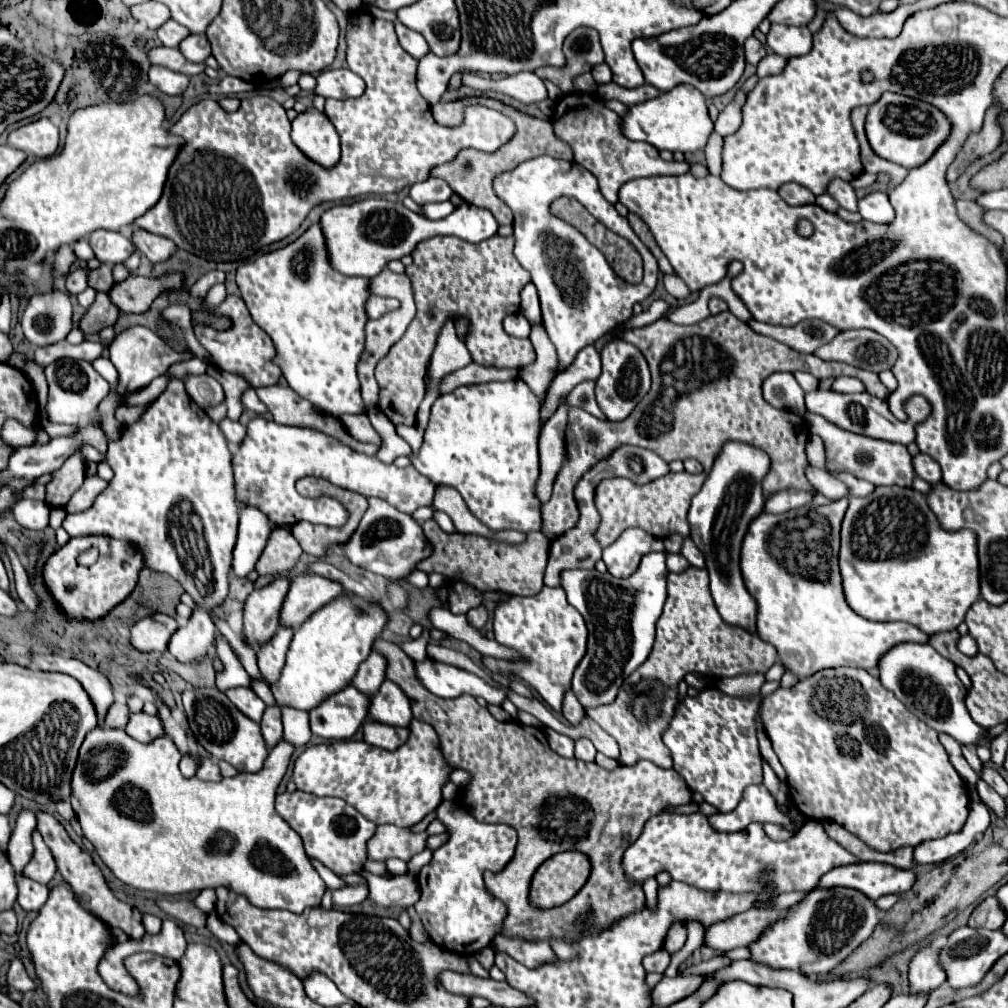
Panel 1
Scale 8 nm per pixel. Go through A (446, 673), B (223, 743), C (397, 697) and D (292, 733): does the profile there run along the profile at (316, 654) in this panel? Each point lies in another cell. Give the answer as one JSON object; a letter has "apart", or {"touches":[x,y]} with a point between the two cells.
{"A":"apart","B":{"touches":[262,736]},"C":"apart","D":{"touches":[281,715]}}

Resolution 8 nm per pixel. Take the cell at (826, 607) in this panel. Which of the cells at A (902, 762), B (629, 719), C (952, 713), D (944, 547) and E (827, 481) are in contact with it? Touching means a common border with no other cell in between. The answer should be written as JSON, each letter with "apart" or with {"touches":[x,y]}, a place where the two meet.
{"A":{"touches":[834,667]},"B":{"touches":[770,643]},"C":{"touches":[898,644]},"D":{"touches":[845,597]},"E":{"touches":[839,498]}}

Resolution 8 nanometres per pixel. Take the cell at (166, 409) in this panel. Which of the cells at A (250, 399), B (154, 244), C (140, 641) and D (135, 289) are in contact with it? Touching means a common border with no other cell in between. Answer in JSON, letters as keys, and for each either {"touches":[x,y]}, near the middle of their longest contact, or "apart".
{"A":"apart","B":"apart","C":{"touches":[172,635]},"D":"apart"}

